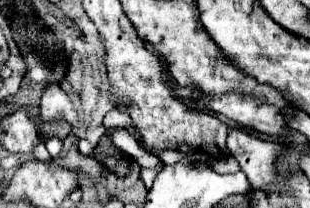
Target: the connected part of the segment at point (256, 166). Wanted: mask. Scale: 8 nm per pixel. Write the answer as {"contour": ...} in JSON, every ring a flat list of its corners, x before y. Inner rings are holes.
{"contour":[[231,129,231,135,227,135,227,149,229,155,239,161,241,171,249,177,251,185,269,189,275,179,275,159,285,147,281,143,255,139,239,129]]}

